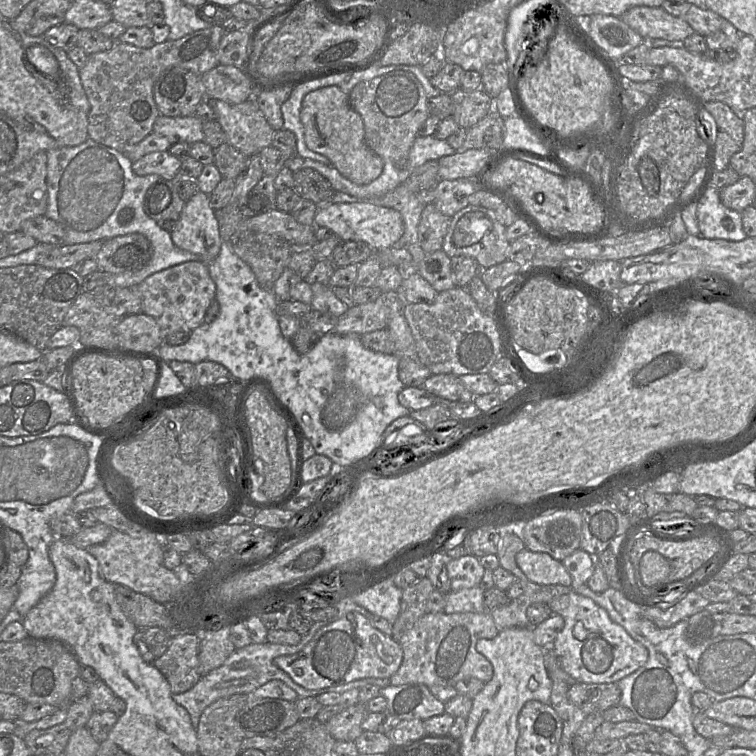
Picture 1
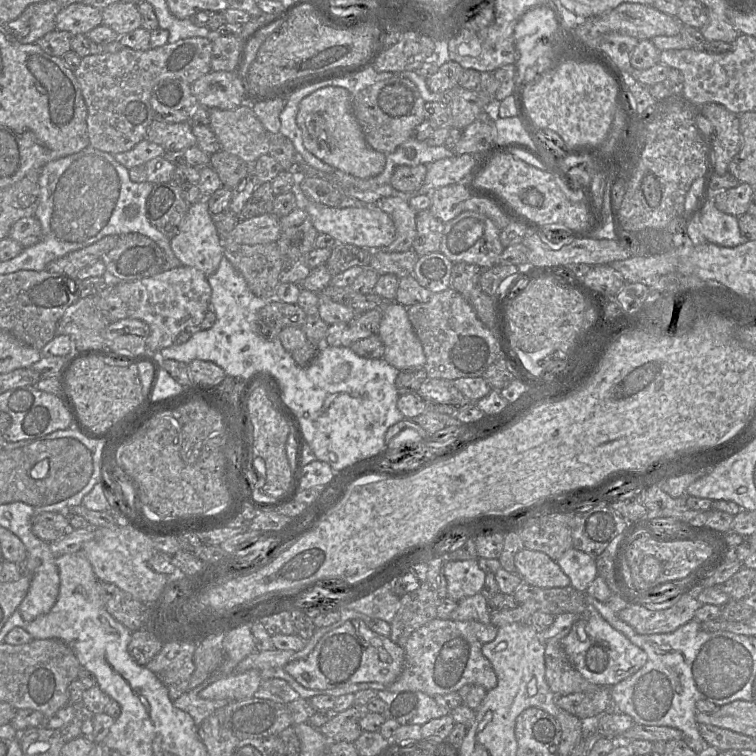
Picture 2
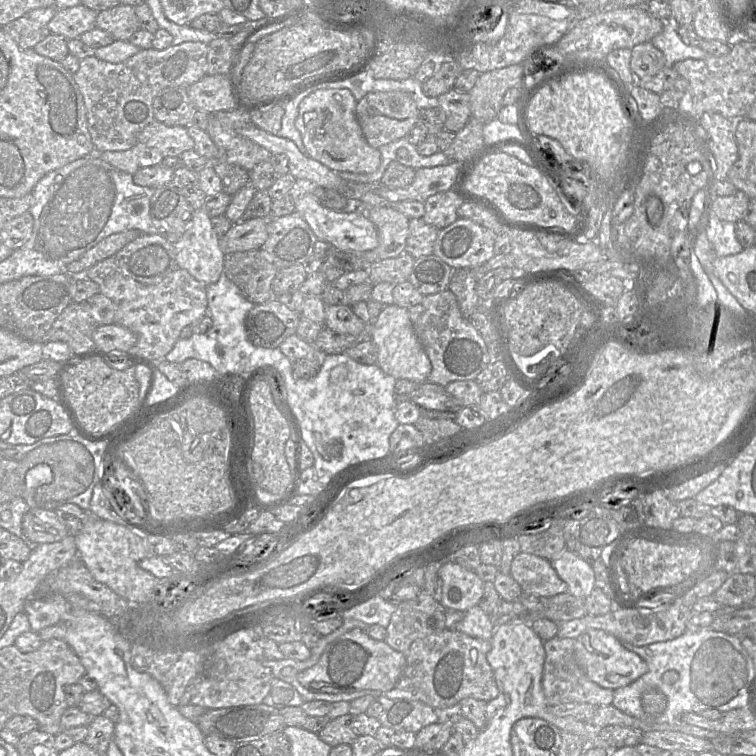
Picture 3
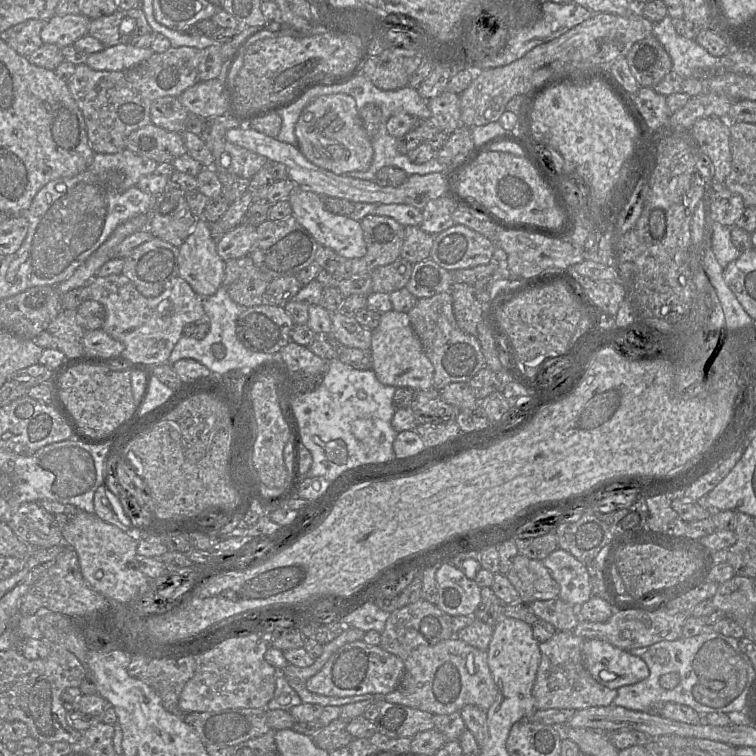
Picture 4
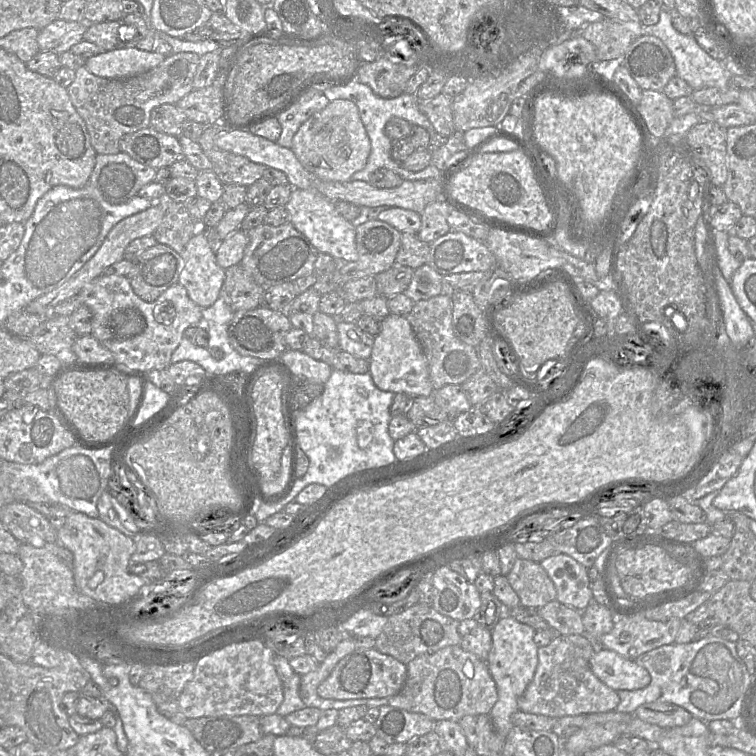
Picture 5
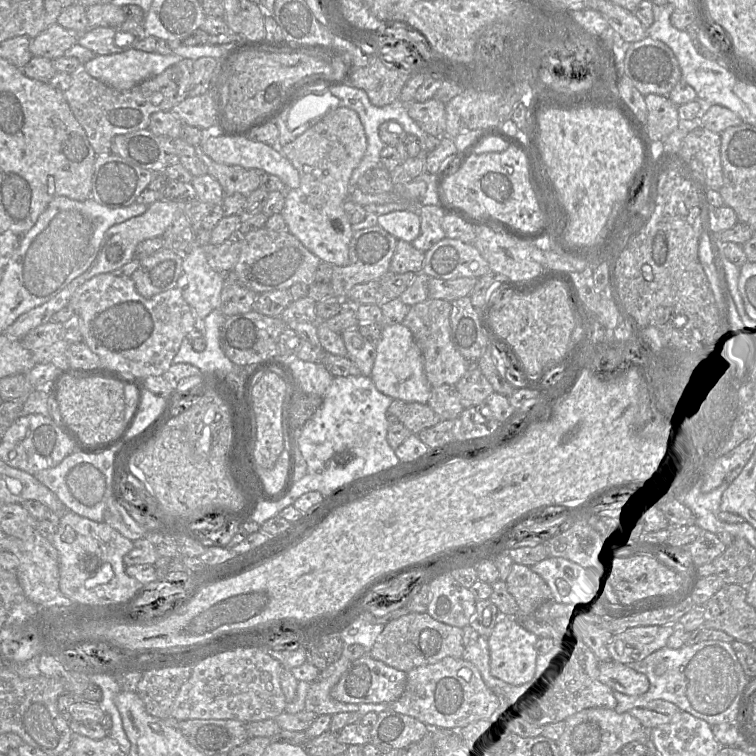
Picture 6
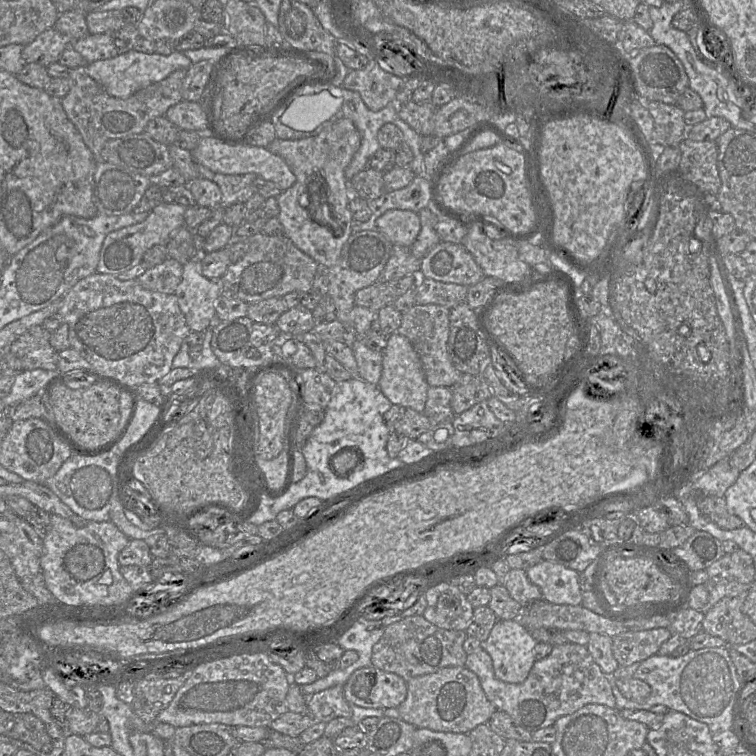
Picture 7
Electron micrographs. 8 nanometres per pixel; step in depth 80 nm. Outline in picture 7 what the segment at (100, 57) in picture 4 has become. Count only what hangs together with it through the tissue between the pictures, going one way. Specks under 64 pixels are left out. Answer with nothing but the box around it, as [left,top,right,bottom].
[85,49,191,99]

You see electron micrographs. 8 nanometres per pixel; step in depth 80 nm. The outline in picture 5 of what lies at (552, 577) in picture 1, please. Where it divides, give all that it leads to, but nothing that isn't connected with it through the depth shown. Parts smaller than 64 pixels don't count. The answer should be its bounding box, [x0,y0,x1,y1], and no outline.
[507,557,556,609]

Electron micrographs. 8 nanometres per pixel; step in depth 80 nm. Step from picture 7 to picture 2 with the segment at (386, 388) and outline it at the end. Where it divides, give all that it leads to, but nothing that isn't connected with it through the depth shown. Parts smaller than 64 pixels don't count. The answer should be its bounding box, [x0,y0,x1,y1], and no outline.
[378,301,423,369]

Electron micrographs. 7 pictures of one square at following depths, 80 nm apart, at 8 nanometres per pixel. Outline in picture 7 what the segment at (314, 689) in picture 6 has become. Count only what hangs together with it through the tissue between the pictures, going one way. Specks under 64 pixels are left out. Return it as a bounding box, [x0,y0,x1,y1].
[306,685,352,723]

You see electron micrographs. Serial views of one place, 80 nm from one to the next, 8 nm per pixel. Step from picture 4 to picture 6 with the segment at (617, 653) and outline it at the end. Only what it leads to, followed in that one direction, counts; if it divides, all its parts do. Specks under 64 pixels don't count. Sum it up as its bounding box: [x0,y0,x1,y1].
[599,660,649,696]

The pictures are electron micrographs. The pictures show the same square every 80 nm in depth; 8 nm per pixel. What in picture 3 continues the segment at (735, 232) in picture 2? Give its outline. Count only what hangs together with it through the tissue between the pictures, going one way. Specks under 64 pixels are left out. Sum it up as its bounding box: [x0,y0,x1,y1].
[706,206,744,257]

